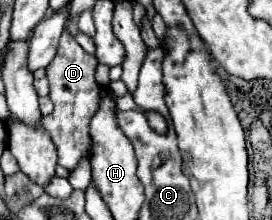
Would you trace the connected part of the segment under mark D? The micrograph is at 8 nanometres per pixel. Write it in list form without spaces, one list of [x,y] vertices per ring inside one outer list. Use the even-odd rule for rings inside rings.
[[[62,32],[58,52],[54,60],[46,66],[46,78],[50,82],[50,98],[54,102],[54,112],[42,118],[42,126],[48,130],[56,150],[58,150],[58,164],[74,170],[84,156],[90,156],[92,140],[90,140],[90,118],[98,112],[102,100],[102,86],[94,80],[94,70],[98,62],[94,54],[88,54],[72,34]]]

